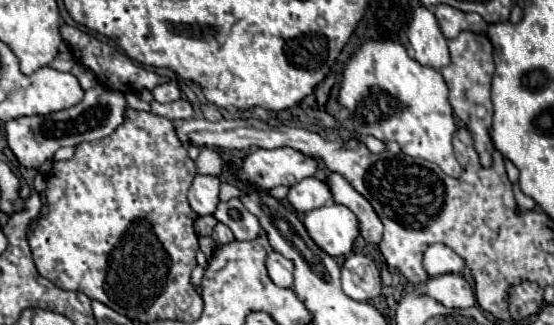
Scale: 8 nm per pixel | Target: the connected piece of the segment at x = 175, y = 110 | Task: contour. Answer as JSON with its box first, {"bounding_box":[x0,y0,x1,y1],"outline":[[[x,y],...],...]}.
{"bounding_box":[152,98,194,120],"outline":[[[182,98],[182,100],[176,100],[176,102],[170,102],[170,104],[160,104],[160,102],[152,102],[152,114],[156,116],[164,116],[168,120],[188,120],[194,116],[194,106]]]}

